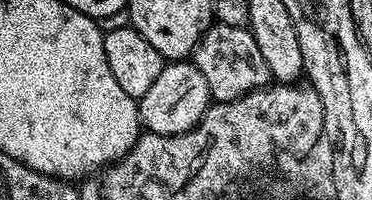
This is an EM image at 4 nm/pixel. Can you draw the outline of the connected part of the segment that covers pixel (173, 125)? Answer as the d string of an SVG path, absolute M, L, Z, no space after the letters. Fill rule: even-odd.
M173 60L164 66L151 88L147 88L147 92L139 100L139 122L150 134L188 134L196 127L193 125L197 121L200 123L204 119L205 111L210 105L211 95L207 88L207 80L203 80L199 68L189 60Z

